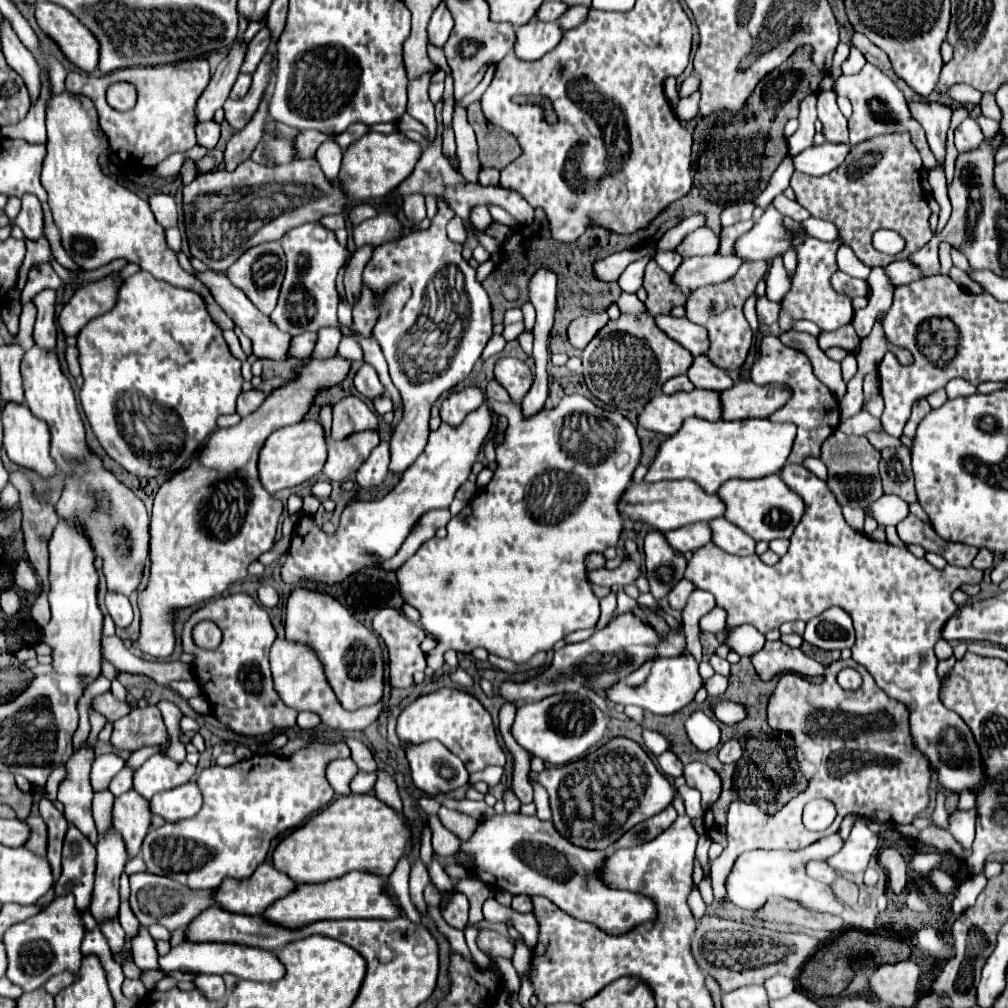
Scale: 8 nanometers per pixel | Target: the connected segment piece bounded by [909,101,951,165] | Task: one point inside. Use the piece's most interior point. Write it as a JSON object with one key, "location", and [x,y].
{"location":[935,120]}

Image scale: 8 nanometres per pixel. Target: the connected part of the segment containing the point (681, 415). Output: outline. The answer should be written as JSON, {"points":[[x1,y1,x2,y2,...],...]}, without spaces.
{"points":[[693,389,689,393,685,391,673,395,661,393,645,405,643,413,639,415,639,425,655,433,675,435,687,417,719,421,721,419,719,391]]}

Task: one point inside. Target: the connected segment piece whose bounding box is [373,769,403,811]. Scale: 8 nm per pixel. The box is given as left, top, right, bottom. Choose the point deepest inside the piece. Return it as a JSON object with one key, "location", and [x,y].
{"location":[385,788]}

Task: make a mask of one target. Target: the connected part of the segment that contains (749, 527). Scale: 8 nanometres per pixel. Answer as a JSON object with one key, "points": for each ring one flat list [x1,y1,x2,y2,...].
{"points":[[769,475,769,477,753,479,753,481,731,479,725,485,721,485,717,495,727,505,725,517,731,523,739,525,755,541,773,541,777,537,789,539,805,513,803,499,795,491,791,491,779,475]]}

